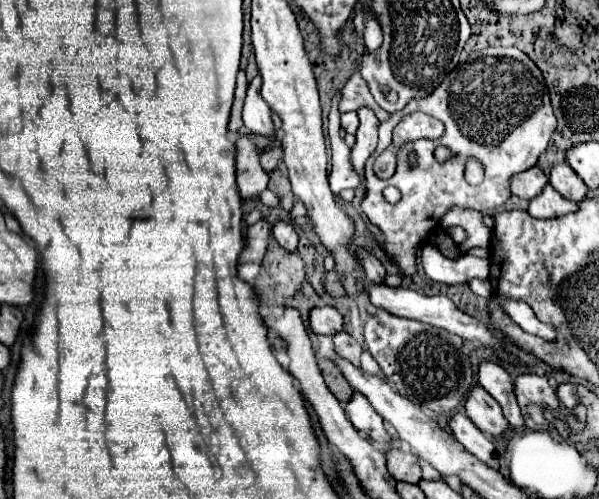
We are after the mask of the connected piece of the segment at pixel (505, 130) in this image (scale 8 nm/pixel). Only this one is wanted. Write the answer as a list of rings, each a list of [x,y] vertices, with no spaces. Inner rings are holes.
[[[488,47],[484,51],[474,51],[466,57],[466,61],[462,61],[444,81],[440,87],[434,89],[432,95],[428,95],[426,99],[416,99],[410,101],[402,111],[394,113],[388,121],[380,123],[380,141],[376,147],[376,153],[372,157],[368,157],[366,165],[364,165],[364,177],[366,177],[366,197],[362,201],[362,213],[370,219],[370,223],[374,223],[376,227],[382,229],[384,239],[386,239],[386,251],[390,255],[394,255],[394,263],[400,267],[400,273],[410,277],[416,269],[416,259],[414,259],[414,249],[418,245],[422,245],[422,241],[428,237],[428,233],[432,233],[436,227],[440,227],[440,217],[452,207],[452,205],[460,205],[460,207],[470,207],[476,209],[480,213],[486,213],[494,207],[500,207],[508,201],[510,193],[510,177],[514,173],[526,171],[532,165],[536,165],[540,153],[548,147],[552,133],[556,131],[556,117],[554,117],[554,109],[550,103],[550,93],[546,87],[546,81],[540,73],[540,69],[536,67],[536,63],[524,55],[520,49],[516,47]],[[414,111],[422,111],[430,117],[440,119],[446,125],[446,133],[442,139],[438,141],[416,141],[416,143],[408,143],[402,147],[402,151],[398,153],[398,169],[394,173],[394,177],[390,177],[388,181],[380,181],[374,171],[372,171],[372,163],[376,159],[376,155],[380,155],[390,143],[392,143],[392,133],[396,125],[402,121],[402,117],[414,113]],[[436,147],[448,147],[454,157],[450,157],[444,163],[438,163],[434,157],[434,149]],[[414,153],[416,157],[416,165],[410,165],[410,155]],[[466,157],[478,157],[486,169],[486,177],[480,185],[472,187],[466,183],[464,179],[464,163]],[[394,185],[402,197],[398,203],[388,203],[382,195],[382,189]]]

